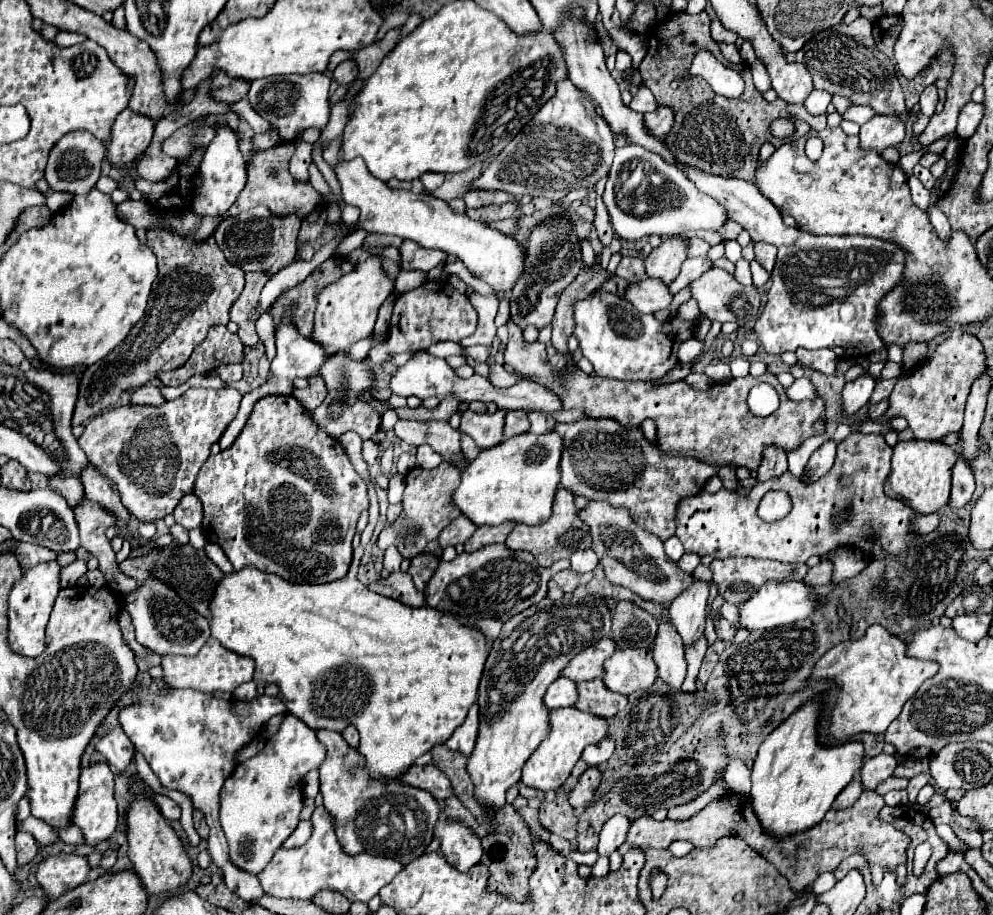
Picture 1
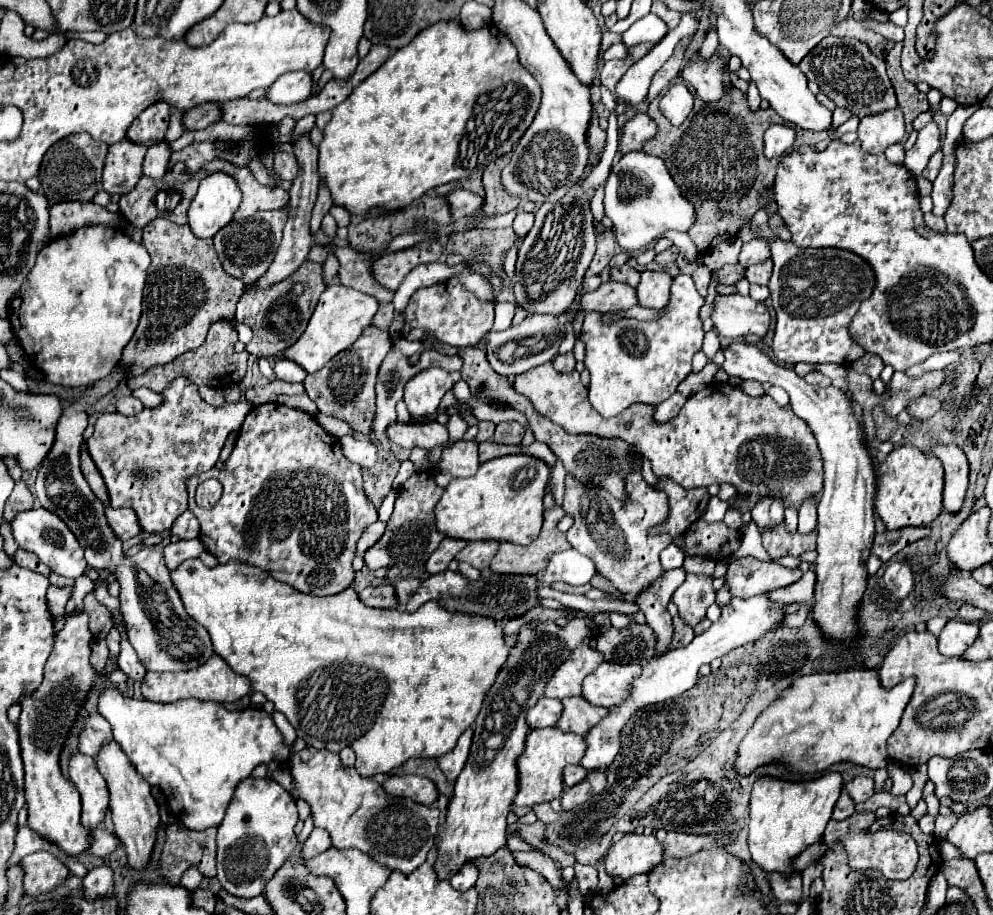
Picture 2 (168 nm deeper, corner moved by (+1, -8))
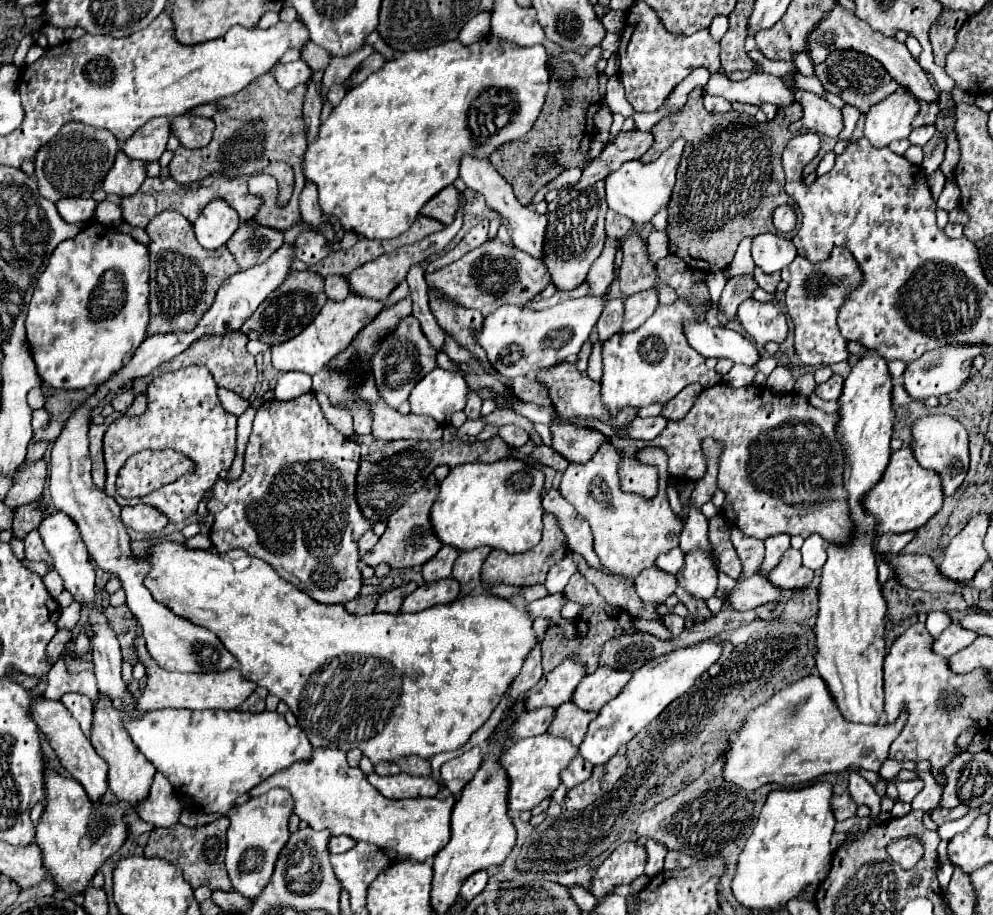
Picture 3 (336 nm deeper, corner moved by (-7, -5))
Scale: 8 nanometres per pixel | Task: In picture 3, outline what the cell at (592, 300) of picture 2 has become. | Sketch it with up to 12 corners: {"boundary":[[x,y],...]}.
{"boundary":[[604,296],[500,306],[476,332],[490,366],[526,376],[578,354]]}

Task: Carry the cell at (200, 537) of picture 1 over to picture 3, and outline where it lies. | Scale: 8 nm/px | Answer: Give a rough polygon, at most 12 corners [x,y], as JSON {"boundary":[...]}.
{"boundary":[[158,542],[144,584],[312,746],[460,750],[536,646],[526,608],[318,604]]}

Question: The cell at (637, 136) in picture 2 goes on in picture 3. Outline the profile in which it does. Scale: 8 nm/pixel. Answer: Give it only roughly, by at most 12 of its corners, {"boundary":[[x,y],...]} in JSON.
{"boundary":[[620,132],[594,158],[572,190],[594,186],[612,168],[638,160],[652,132]]}

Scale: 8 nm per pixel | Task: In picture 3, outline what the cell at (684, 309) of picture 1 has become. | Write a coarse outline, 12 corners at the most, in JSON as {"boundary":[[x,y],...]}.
{"boundary":[[752,274],[726,282],[720,304],[726,316],[758,288]]}

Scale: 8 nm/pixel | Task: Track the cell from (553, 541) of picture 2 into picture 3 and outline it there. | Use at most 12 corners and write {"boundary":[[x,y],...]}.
{"boundary":[[544,514],[542,540],[508,556],[492,550],[480,580],[544,584],[550,566],[566,556],[566,536],[554,514]]}

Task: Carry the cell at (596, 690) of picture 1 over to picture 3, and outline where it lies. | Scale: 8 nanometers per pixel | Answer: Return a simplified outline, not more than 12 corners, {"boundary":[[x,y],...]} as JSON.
{"boundary":[[572,702],[554,712],[548,734],[580,746],[596,712],[580,712]]}

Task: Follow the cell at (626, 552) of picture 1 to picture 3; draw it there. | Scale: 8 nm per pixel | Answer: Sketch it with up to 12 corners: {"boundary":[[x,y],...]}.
{"boundary":[[604,440],[570,462],[560,492],[588,520],[612,574],[636,578],[678,546],[668,456],[654,500],[620,492],[616,448]]}

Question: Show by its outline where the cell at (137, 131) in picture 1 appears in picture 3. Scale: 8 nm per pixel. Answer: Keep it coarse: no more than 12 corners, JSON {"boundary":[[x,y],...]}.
{"boundary":[[118,152],[104,192],[132,196],[146,180],[144,166]]}

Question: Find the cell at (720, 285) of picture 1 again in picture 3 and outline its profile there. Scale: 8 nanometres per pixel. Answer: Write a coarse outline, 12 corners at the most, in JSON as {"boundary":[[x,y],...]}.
{"boundary":[[746,300],[738,320],[758,346],[788,336],[778,302]]}

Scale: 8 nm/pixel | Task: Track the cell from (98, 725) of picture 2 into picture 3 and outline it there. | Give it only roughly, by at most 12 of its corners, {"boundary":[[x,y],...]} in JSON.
{"boundary":[[84,694],[60,700],[80,722],[84,734],[92,724],[92,700]]}

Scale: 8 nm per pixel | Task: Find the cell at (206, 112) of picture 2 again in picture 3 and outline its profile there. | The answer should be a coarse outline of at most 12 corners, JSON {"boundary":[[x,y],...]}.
{"boundary":[[184,114],[170,130],[184,148],[204,148],[212,140],[210,118]]}

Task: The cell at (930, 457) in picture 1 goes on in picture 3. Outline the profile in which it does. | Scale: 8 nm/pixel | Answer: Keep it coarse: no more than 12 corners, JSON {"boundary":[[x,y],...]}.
{"boundary":[[892,452],[862,508],[876,536],[914,532],[942,508],[936,472]]}

